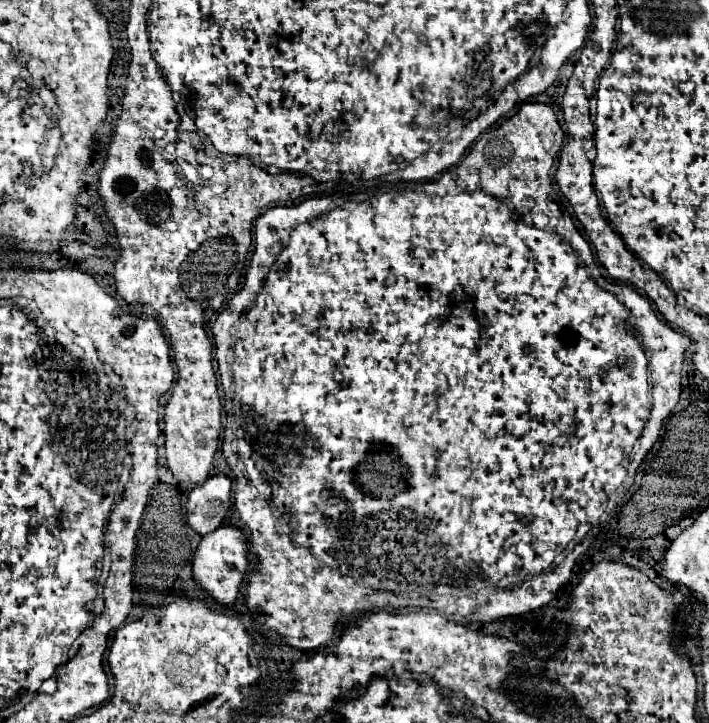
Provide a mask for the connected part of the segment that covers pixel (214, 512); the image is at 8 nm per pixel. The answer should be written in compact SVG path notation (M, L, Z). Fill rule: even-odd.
M214 474L204 484L196 486L188 496L188 524L198 534L216 530L230 506L232 480L226 474Z

